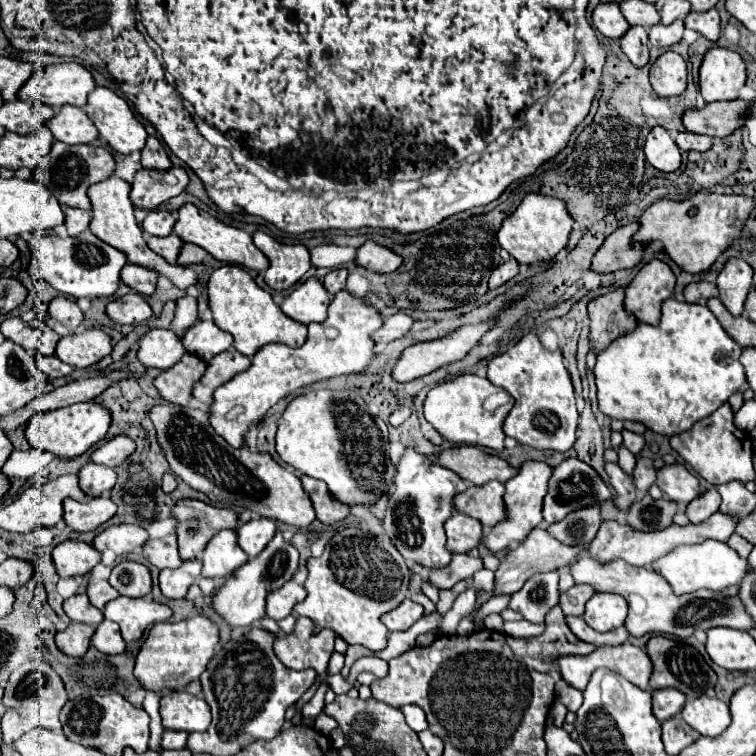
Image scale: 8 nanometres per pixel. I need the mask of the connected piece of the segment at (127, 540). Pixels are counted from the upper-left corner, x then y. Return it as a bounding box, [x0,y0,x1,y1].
[94,525,148,555]

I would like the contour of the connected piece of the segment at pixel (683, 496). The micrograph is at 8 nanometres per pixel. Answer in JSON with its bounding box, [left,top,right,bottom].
[656,463,700,505]

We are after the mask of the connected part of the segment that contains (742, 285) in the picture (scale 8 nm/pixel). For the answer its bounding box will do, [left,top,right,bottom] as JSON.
[716,259,752,317]

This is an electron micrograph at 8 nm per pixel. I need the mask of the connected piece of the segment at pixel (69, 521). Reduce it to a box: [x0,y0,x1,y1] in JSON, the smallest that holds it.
[64,497,116,531]

